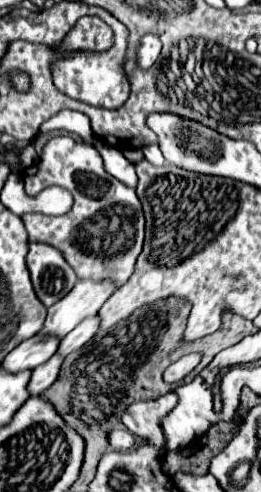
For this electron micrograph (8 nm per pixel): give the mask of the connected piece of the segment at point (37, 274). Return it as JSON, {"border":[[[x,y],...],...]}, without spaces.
{"border":[[[30,243],[26,263],[30,269],[34,291],[46,307],[68,295],[76,283],[76,275],[72,267],[64,263],[62,253],[54,247],[48,247],[46,243]]]}

